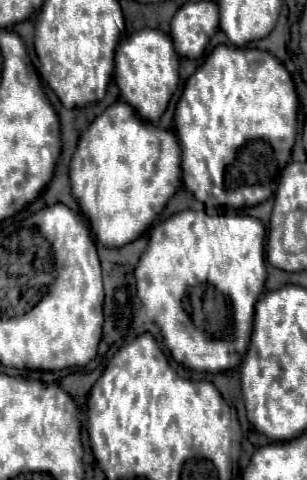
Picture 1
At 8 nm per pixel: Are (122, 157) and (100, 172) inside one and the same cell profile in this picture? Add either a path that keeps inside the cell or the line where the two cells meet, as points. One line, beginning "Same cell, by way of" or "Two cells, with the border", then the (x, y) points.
Same cell, by way of (116, 151), (102, 172)

